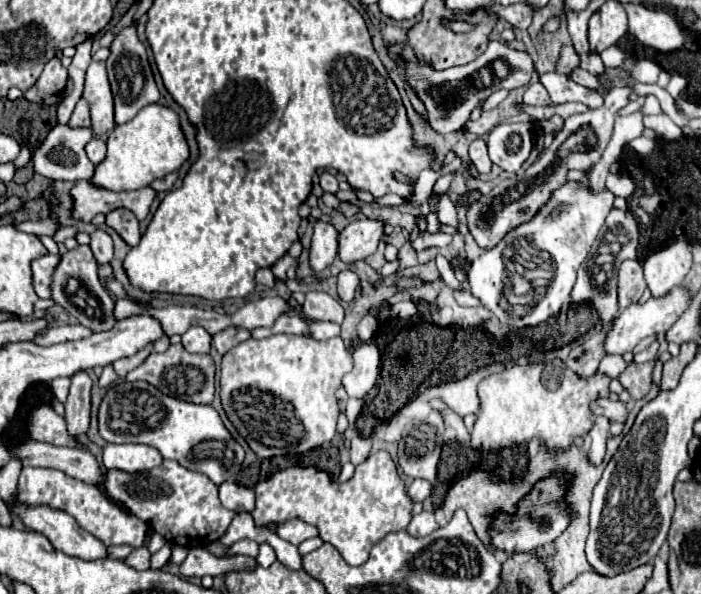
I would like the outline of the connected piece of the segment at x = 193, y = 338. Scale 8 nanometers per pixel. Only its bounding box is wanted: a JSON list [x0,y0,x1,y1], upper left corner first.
[182,327,210,353]

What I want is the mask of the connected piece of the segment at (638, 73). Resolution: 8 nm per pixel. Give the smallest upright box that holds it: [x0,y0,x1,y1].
[632,59,660,83]

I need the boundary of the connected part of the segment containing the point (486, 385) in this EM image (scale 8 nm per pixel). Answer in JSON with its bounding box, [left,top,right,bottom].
[472,359,610,451]

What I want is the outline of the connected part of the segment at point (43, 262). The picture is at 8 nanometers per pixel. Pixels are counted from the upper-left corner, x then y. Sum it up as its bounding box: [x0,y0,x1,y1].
[32,255,60,299]

